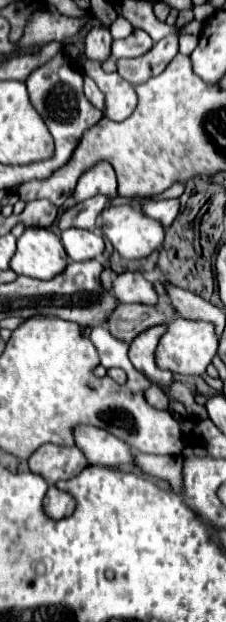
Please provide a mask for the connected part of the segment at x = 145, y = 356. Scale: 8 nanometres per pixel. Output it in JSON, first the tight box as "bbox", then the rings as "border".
{"bbox":[129,325,173,391],"border":[[[159,325],[147,329],[137,339],[133,339],[129,347],[129,359],[133,367],[141,371],[153,385],[157,385],[161,391],[167,391],[173,385],[173,373],[161,371],[155,363],[155,349],[163,333],[165,333],[165,325]]]}

